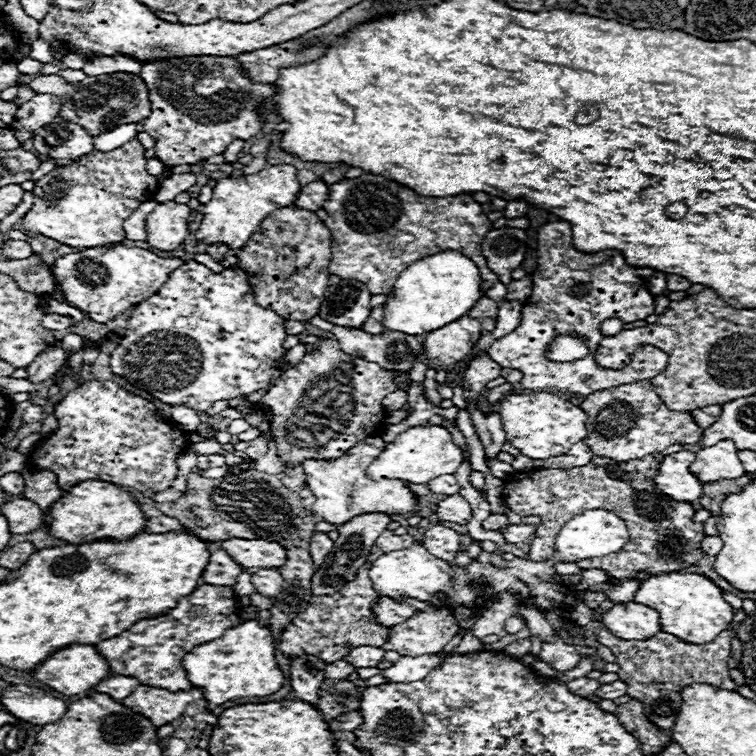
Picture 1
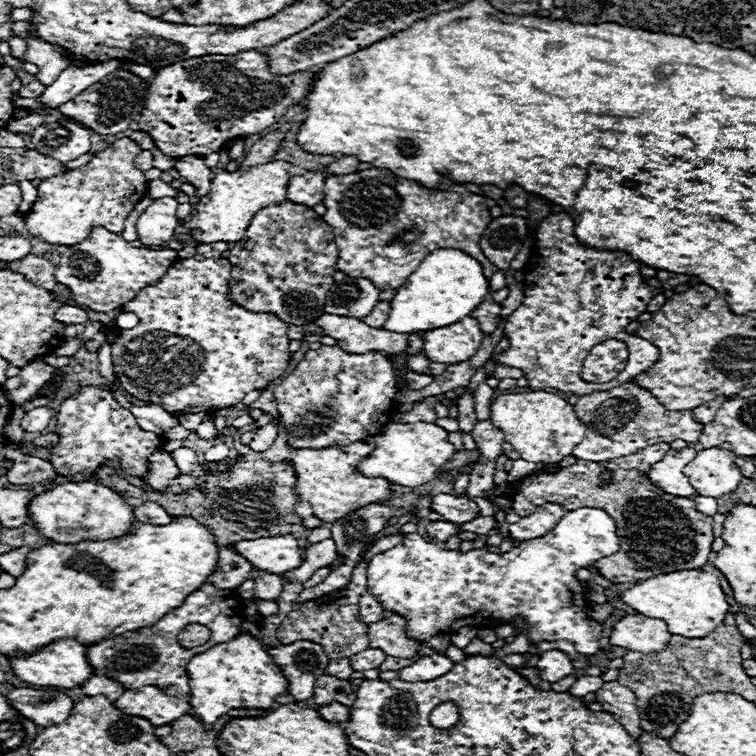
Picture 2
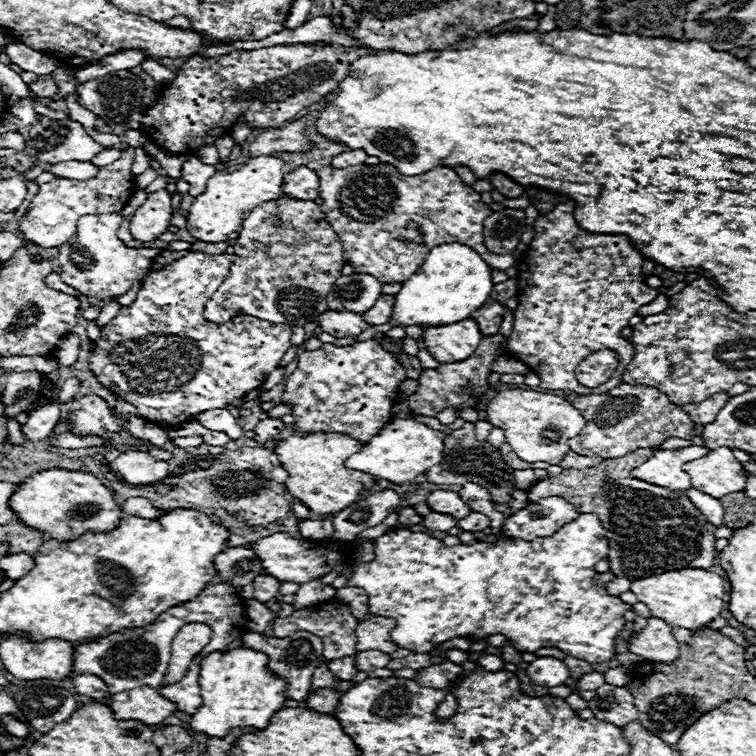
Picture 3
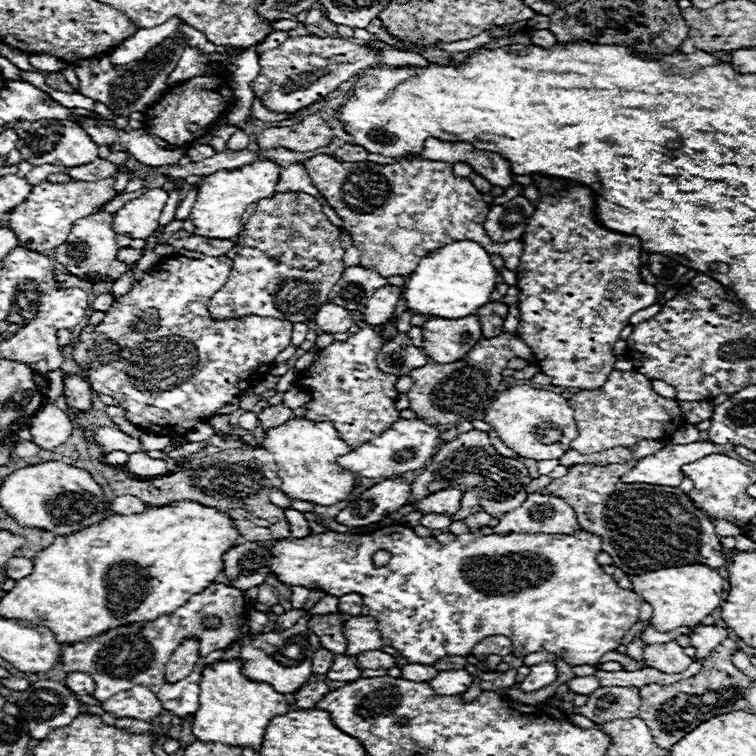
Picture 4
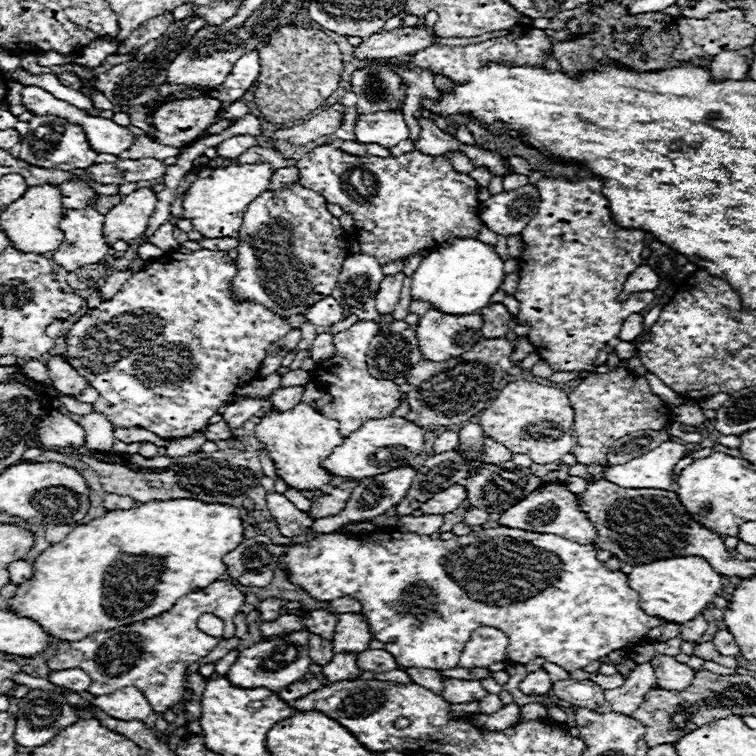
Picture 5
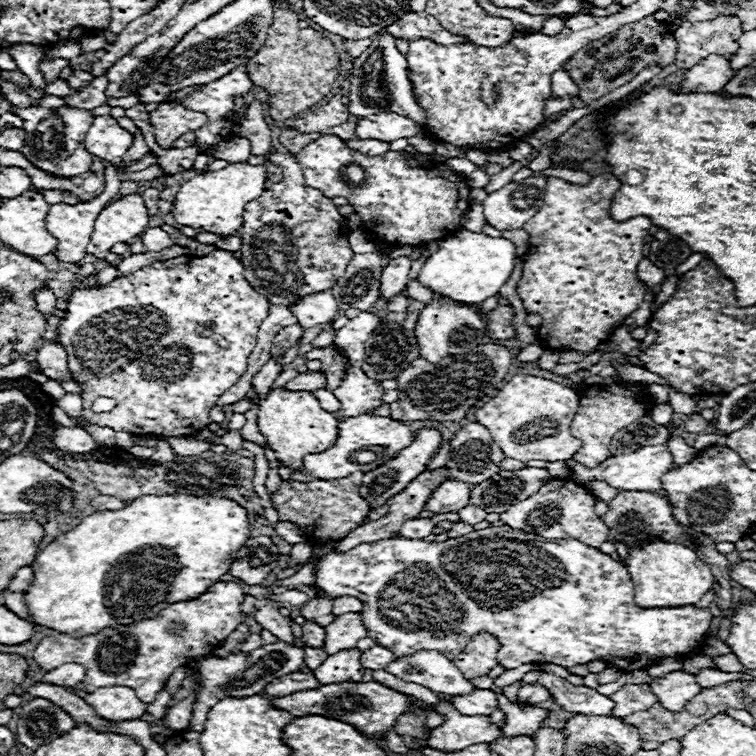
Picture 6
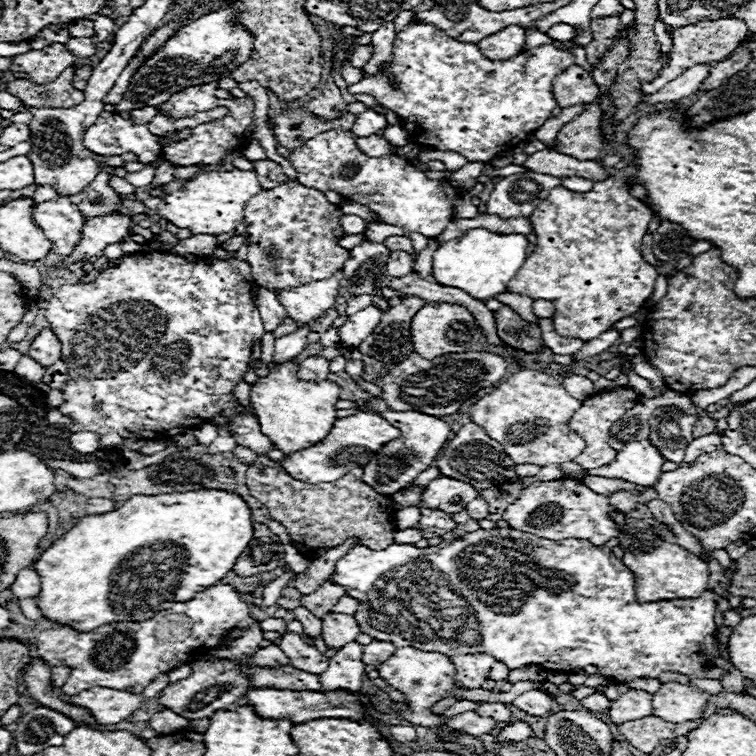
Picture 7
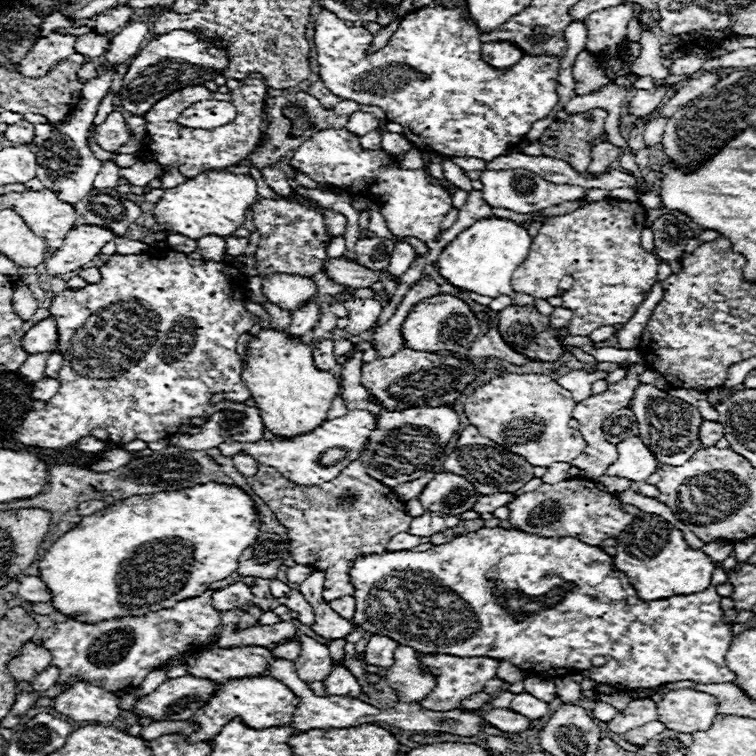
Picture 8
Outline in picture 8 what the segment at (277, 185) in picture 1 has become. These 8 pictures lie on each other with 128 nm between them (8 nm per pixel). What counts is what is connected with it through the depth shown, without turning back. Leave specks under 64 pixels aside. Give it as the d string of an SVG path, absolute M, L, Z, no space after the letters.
M208 170L176 188L166 190L160 202L156 202L154 218L170 234L184 234L192 240L198 240L206 234L218 234L226 238L234 230L242 228L248 208L258 198L256 188L258 186L252 176L232 174L226 170Z

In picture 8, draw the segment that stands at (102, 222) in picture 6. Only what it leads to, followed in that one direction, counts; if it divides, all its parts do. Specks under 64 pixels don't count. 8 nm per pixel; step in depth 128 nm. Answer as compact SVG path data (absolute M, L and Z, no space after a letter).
M80 226L72 228L68 236L64 238L62 248L58 248L48 260L46 270L50 276L60 276L66 272L80 270L86 262L90 262L94 256L100 254L100 248L114 240L114 232L108 232L108 228L100 226Z

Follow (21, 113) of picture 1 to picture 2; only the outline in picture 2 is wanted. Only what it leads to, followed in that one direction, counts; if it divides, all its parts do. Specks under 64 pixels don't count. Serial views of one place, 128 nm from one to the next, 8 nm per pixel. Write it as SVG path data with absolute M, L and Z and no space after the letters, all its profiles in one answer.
M104 60L96 64L86 64L86 66L70 66L60 72L56 82L44 90L42 96L36 100L42 104L42 108L58 108L60 104L72 100L76 94L92 86L94 82L102 80L110 72L118 70L118 66L124 60Z

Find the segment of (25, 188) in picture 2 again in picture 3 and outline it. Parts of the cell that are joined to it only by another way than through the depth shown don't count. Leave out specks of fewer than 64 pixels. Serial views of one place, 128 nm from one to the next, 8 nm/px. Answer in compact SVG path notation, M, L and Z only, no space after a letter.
M42 118L40 122L36 122L30 130L30 142L28 142L28 154L34 156L36 166L24 175L24 183L36 179L40 171L45 171L56 162L68 162L68 160L92 160L92 156L96 152L100 152L102 146L98 142L94 142L88 132L84 130L82 124L66 118L66 120L50 120L50 118Z

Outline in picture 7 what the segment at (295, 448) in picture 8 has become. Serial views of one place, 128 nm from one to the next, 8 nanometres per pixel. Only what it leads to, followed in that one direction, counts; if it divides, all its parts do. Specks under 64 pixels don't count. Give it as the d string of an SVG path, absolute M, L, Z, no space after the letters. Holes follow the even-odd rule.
M358 412L354 416L338 418L332 426L332 432L316 446L310 446L306 450L300 450L292 456L286 456L280 464L292 478L302 480L306 484L320 484L320 482L334 482L348 474L352 468L364 466L368 458L364 454L376 454L384 444L396 440L400 436L400 430L392 426L388 420L384 420L380 414L374 412ZM220 426L220 434L218 438L208 446L208 452L212 454L222 454L222 452L230 452L236 446L236 442L232 440L230 428L228 426ZM352 450L354 458L340 458L340 452Z

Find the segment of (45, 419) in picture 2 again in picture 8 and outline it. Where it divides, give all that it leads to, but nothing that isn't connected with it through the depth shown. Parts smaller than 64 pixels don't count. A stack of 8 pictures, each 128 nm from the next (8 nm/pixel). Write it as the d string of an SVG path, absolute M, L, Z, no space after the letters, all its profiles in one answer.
M84 436L84 438L80 438L78 444L76 444L78 450L82 450L82 452L90 452L90 454L104 450L104 446L106 446L106 444L100 442L100 440L94 438L94 436Z

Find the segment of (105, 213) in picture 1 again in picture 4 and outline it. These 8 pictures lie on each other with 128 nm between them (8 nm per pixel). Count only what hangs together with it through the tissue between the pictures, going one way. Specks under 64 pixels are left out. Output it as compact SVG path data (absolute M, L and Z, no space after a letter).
M116 176L98 180L98 182L40 182L32 186L30 196L24 200L24 204L16 206L10 212L10 230L16 234L20 246L36 252L54 250L60 244L64 244L72 220L78 220L80 216L88 216L88 212L98 212L106 202L110 202L118 192L114 190Z

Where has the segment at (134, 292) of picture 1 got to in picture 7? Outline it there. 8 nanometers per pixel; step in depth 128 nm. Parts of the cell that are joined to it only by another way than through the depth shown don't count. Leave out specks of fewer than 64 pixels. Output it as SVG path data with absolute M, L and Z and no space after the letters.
M66 196L36 204L34 208L36 224L44 230L48 240L52 240L52 252L60 256L70 256L74 246L80 242L82 226L86 218Z

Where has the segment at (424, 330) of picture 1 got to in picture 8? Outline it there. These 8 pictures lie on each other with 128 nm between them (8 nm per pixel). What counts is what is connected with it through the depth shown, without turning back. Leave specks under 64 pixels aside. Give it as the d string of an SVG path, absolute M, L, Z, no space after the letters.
M484 218L460 232L438 256L436 268L456 288L496 298L500 294L512 294L512 272L526 260L532 238L526 228L506 218Z

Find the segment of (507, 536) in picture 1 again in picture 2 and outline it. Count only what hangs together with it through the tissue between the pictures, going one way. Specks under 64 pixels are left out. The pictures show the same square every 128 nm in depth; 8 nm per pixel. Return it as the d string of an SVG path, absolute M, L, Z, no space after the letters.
M544 504L546 510L536 510L534 514L522 518L516 524L508 526L508 536L514 540L532 540L532 538L540 538L546 532L550 532L558 520L564 516L562 508L558 504Z

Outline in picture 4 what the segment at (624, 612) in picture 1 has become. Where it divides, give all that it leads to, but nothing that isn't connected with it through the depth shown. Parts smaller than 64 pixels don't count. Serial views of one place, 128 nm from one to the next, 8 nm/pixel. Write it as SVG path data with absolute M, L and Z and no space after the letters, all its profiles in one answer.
M674 640L666 644L646 644L642 656L650 668L656 668L664 674L684 672L692 664L692 658L688 658L684 648Z

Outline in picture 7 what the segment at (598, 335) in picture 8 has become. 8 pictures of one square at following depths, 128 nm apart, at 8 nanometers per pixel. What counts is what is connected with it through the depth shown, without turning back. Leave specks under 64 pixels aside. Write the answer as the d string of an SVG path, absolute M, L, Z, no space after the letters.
M612 328L612 330L606 330L606 332L602 332L598 338L586 342L586 346L584 346L582 350L578 350L576 354L572 354L572 356L574 356L576 362L578 362L578 360L588 360L588 358L592 358L592 356L598 356L598 354L606 352L610 346L614 346L614 344L618 342L618 338L620 338L620 332L618 332L618 330L614 330L614 328Z

